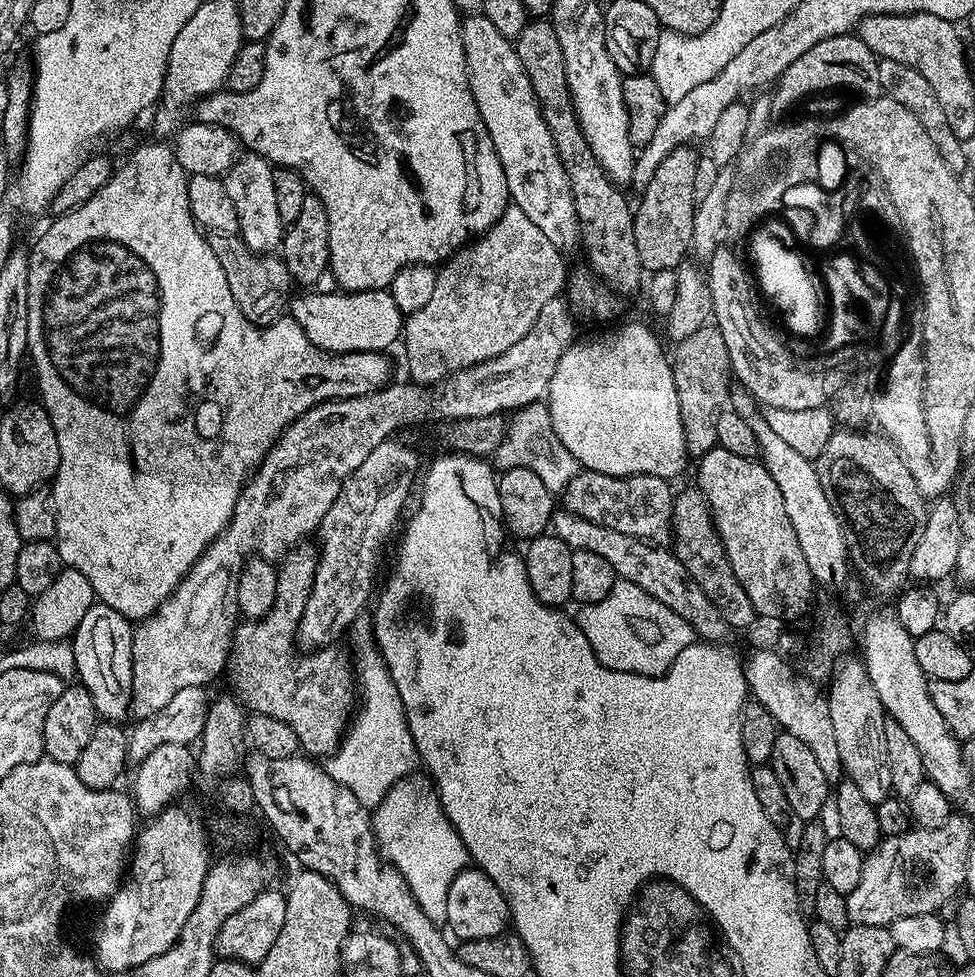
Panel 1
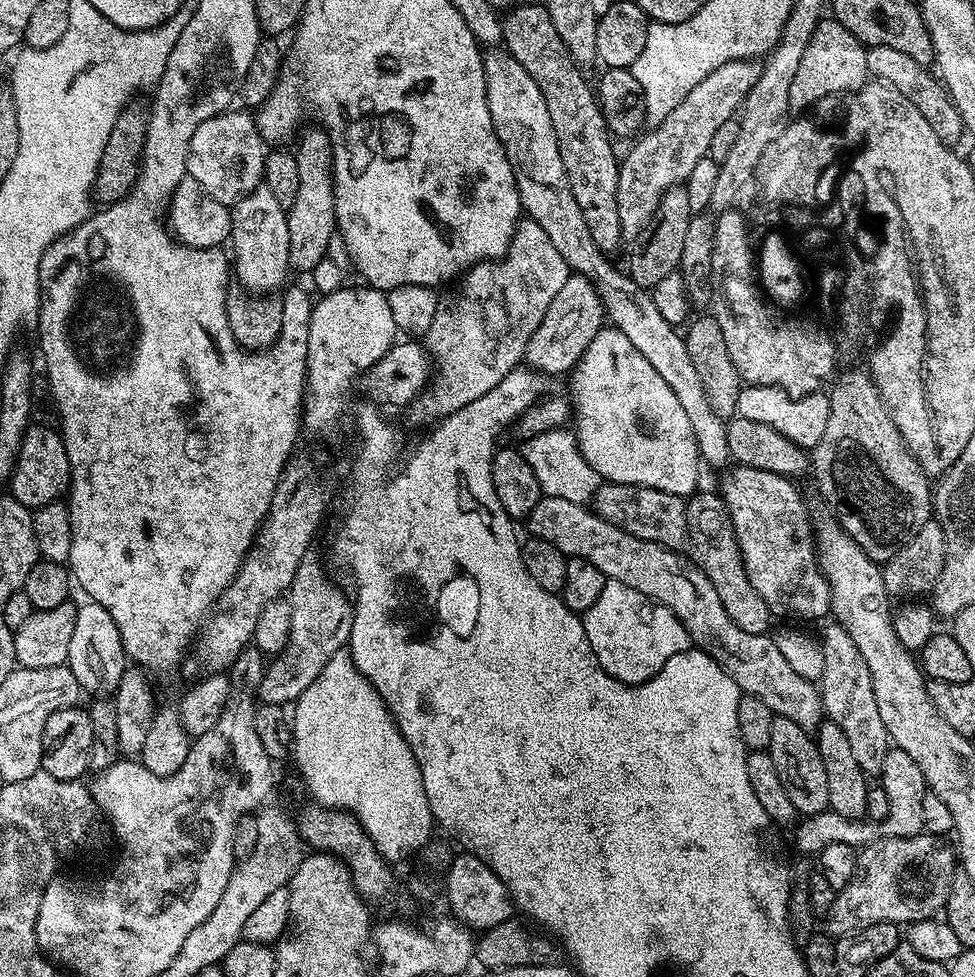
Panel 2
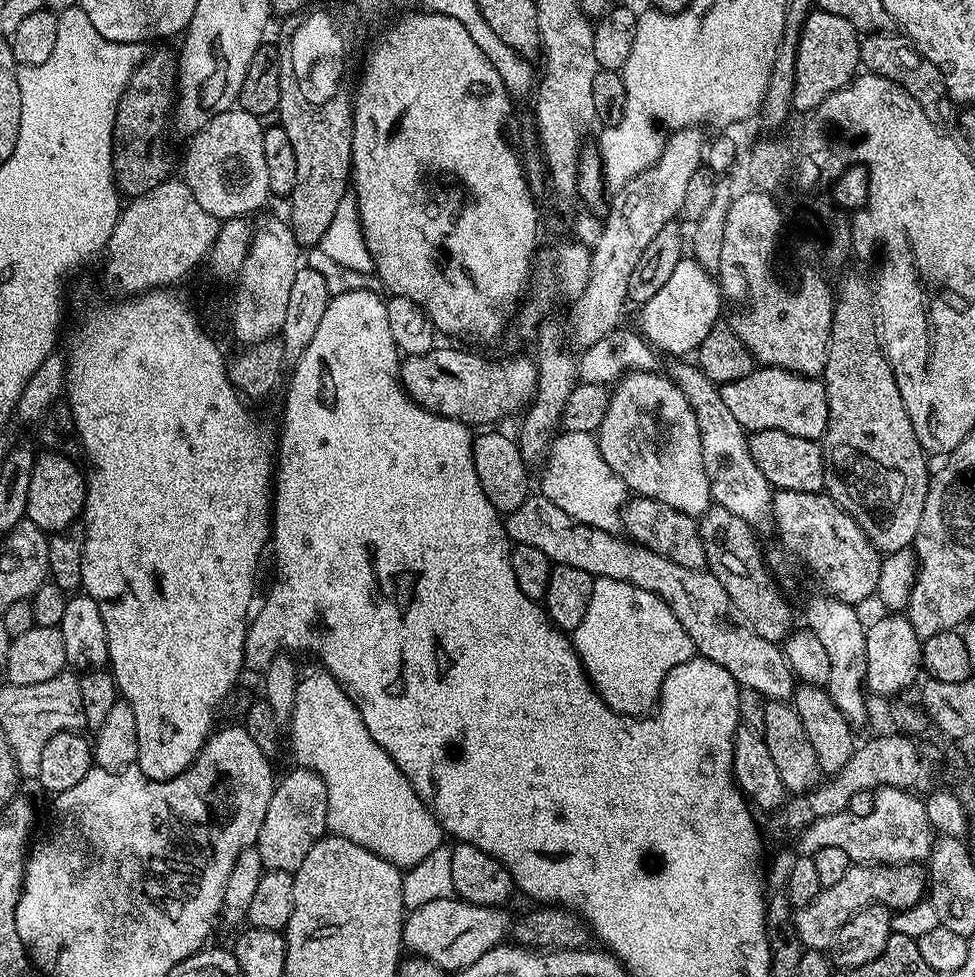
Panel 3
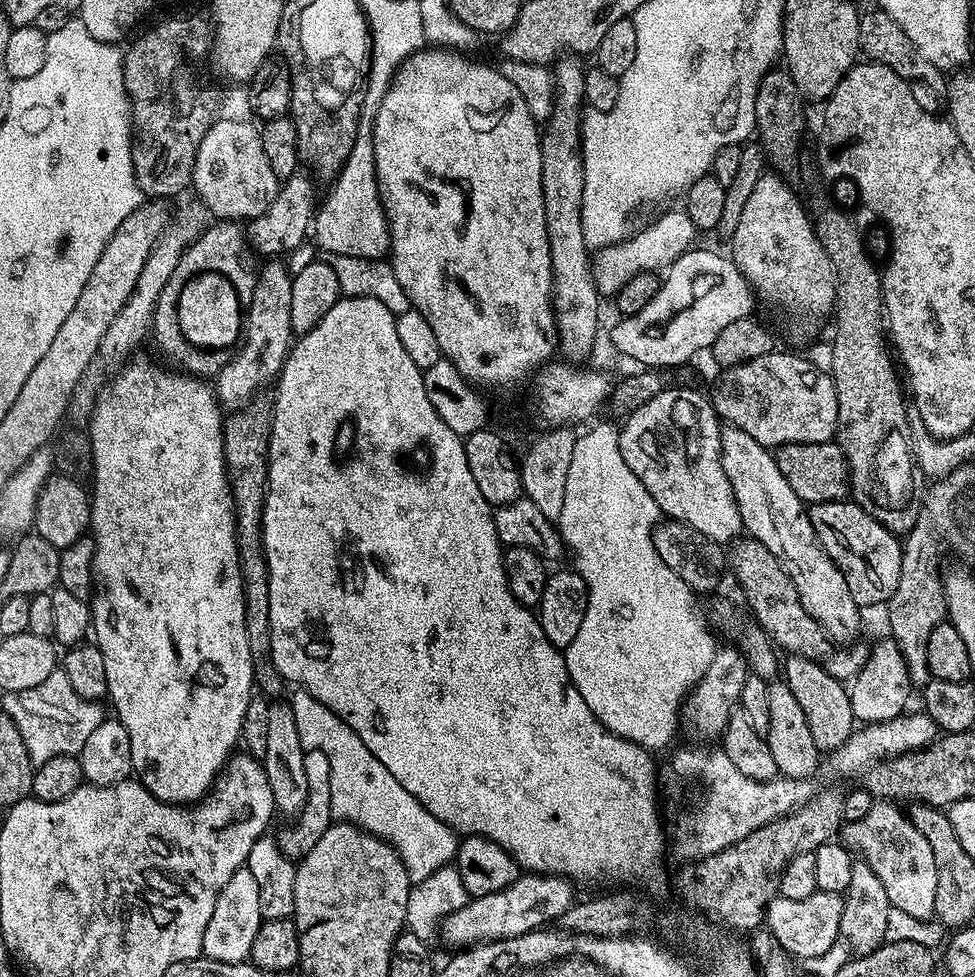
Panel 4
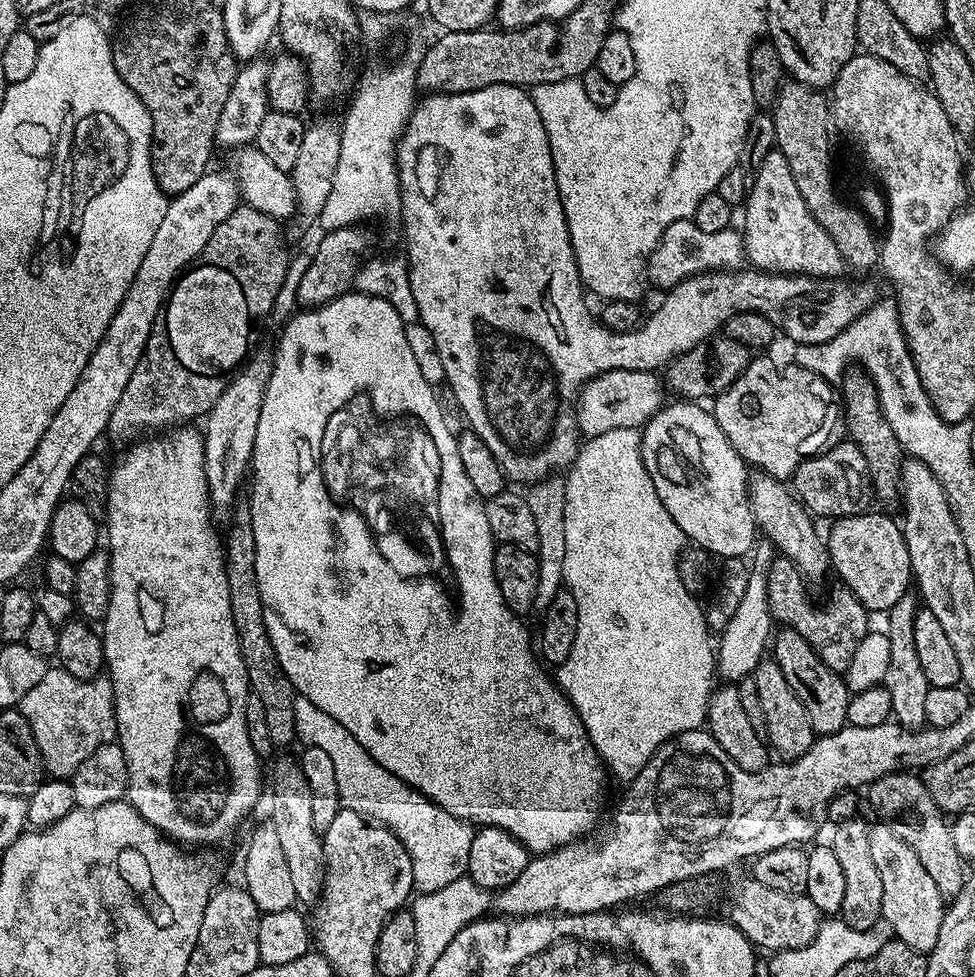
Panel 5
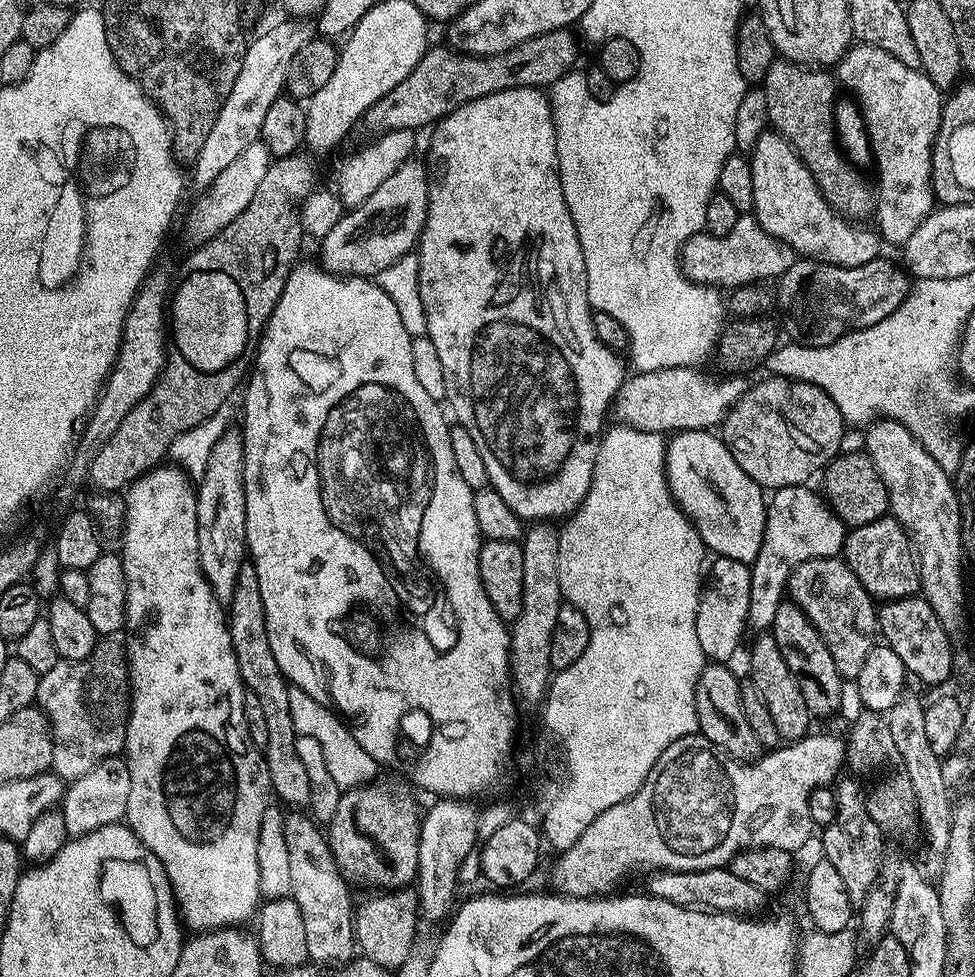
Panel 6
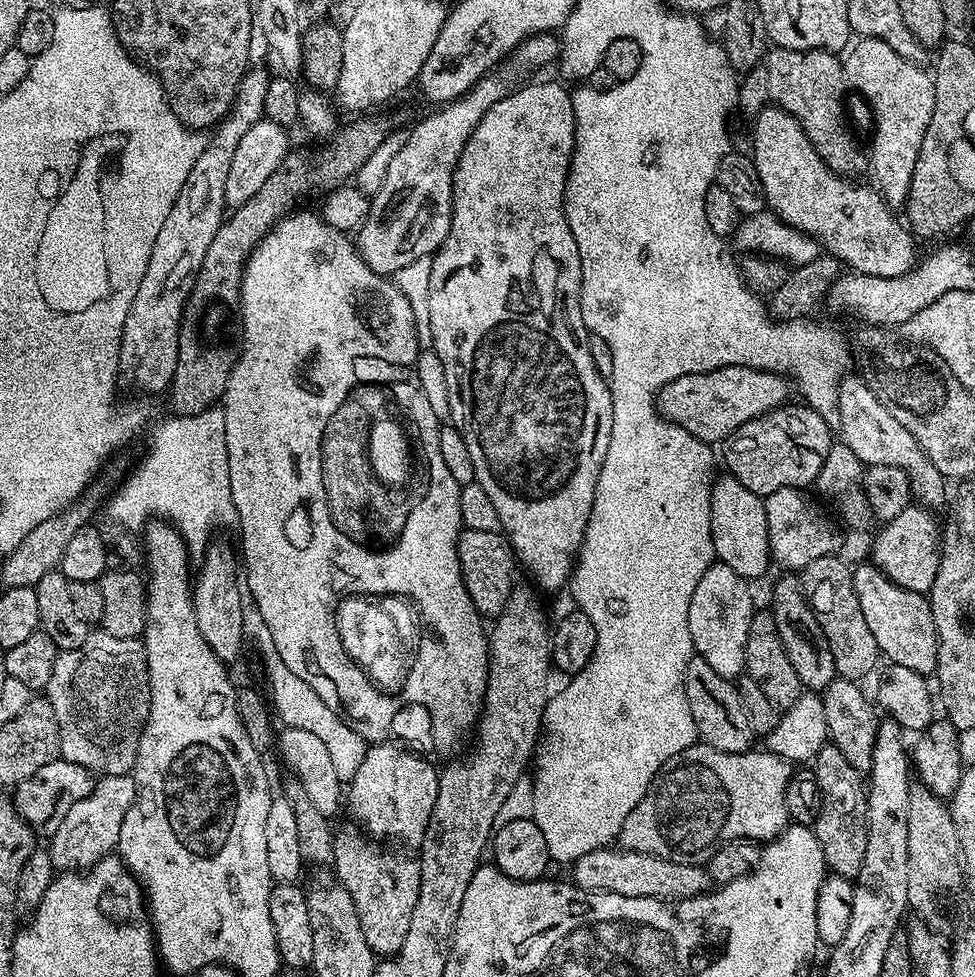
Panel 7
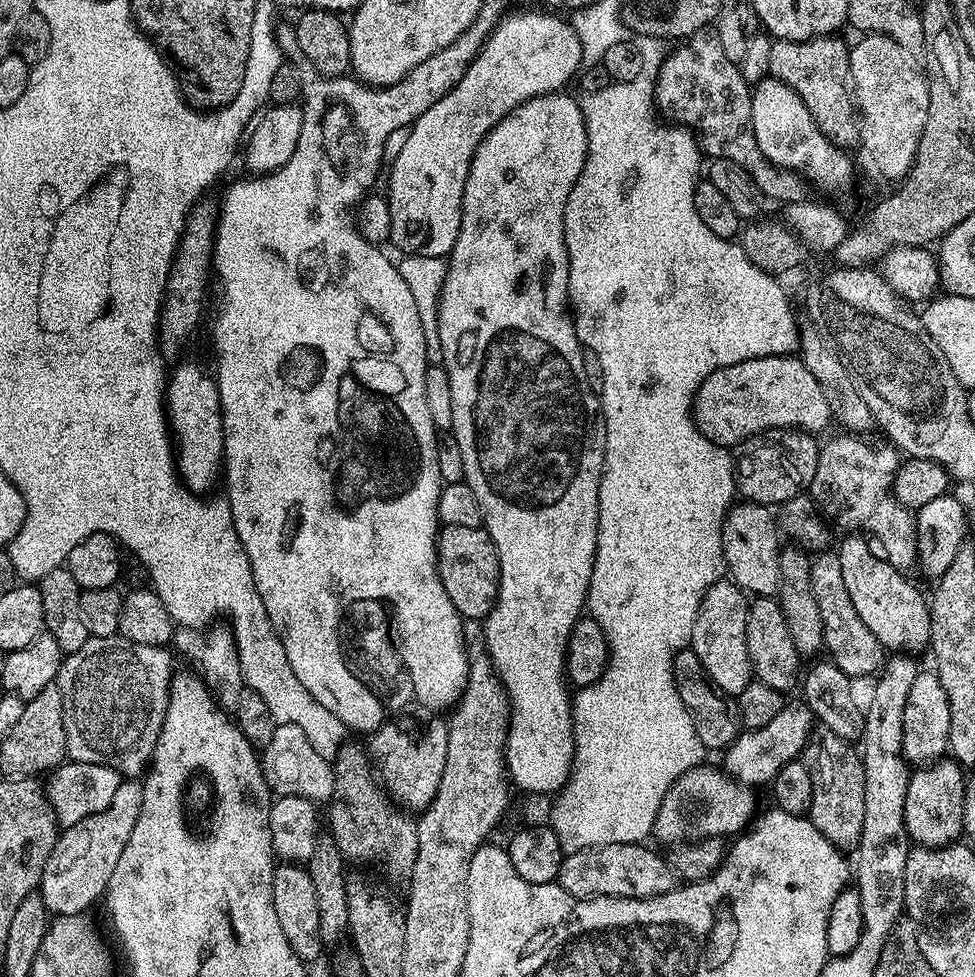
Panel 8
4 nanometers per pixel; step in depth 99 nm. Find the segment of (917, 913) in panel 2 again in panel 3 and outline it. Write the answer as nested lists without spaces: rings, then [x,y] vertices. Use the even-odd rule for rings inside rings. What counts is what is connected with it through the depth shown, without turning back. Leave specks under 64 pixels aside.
[[[853,863],[838,886],[821,888],[808,905],[796,908],[796,929],[800,943],[808,950],[828,950],[836,943],[836,936],[864,908],[882,904],[889,910],[901,910],[921,903],[926,896],[926,872],[919,863],[899,866],[873,866],[871,863]]]

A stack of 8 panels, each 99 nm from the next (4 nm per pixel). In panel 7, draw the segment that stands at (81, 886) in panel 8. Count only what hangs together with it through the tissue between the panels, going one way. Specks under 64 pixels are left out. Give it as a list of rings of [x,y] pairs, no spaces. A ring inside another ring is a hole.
[[[131,775],[101,776],[92,785],[92,792],[70,806],[70,814],[62,818],[62,826],[51,833],[52,867],[56,870],[76,870],[103,860],[120,843],[122,822],[136,797],[136,782]]]

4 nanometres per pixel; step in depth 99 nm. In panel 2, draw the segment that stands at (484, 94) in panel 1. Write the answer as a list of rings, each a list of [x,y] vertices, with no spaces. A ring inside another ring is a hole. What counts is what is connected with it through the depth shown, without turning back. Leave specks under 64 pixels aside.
[[[492,46],[484,52],[484,73],[486,74],[486,100],[490,106],[490,118],[494,122],[494,130],[498,134],[500,144],[504,148],[506,158],[512,167],[512,173],[516,179],[516,189],[520,195],[521,209],[526,213],[527,219],[538,222],[550,242],[558,249],[558,254],[568,263],[573,273],[587,276],[600,294],[600,301],[604,304],[604,310],[611,327],[617,328],[626,338],[630,338],[634,350],[658,370],[658,375],[678,394],[678,402],[682,410],[686,410],[686,418],[690,418],[690,426],[694,430],[696,445],[700,451],[703,463],[712,468],[723,469],[729,463],[728,446],[726,444],[726,432],[728,425],[725,417],[719,416],[708,404],[706,386],[702,386],[702,378],[698,375],[693,360],[690,358],[690,350],[686,350],[686,342],[678,331],[677,325],[666,322],[662,318],[658,306],[652,301],[652,293],[634,282],[627,271],[612,268],[609,257],[594,242],[590,235],[590,226],[586,226],[586,218],[582,218],[582,210],[578,210],[578,202],[574,198],[574,190],[570,190],[570,182],[566,178],[566,166],[562,166],[562,154],[558,150],[558,138],[554,134],[554,122],[550,122],[550,110],[546,110],[546,98],[542,98],[542,90],[538,90],[538,82],[522,70],[522,66],[508,51],[500,46]]]

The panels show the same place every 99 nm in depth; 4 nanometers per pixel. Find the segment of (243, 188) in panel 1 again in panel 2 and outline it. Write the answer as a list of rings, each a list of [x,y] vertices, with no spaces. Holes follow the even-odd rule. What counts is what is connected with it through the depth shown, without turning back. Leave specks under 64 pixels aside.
[[[259,186],[231,205],[230,211],[230,256],[234,261],[235,279],[236,276],[240,279],[237,280],[239,287],[249,294],[272,294],[283,289],[284,279],[290,273],[290,226],[286,209],[278,206],[268,188]]]

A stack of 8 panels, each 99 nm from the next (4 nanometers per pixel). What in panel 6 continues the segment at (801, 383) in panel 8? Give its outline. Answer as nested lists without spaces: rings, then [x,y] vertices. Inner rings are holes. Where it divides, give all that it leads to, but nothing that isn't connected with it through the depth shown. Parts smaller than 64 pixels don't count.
[[[699,367],[663,368],[653,372],[636,372],[629,375],[624,383],[614,392],[614,412],[621,425],[637,428],[643,432],[658,432],[661,434],[675,434],[686,430],[712,430],[723,425],[728,417],[728,411],[742,398],[746,381],[740,376],[728,376],[719,380],[716,376],[707,376],[700,372]]]

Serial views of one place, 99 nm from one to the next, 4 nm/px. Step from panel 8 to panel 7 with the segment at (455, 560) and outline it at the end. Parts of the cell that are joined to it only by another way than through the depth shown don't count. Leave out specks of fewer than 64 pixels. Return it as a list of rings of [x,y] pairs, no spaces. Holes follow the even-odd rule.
[[[464,530],[456,542],[456,553],[460,563],[460,576],[464,579],[464,585],[476,611],[484,618],[502,615],[508,608],[508,601],[511,600],[514,591],[512,571],[518,568],[518,560],[511,544],[500,532]]]

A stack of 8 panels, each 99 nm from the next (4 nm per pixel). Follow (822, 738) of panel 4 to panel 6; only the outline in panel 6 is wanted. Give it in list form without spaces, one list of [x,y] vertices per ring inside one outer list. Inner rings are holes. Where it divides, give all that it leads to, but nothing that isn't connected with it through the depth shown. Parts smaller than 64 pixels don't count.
[[[786,598],[778,606],[770,634],[774,642],[778,642],[778,650],[782,650],[782,658],[786,661],[790,674],[794,674],[794,682],[798,682],[798,690],[802,690],[802,698],[806,698],[810,714],[814,718],[820,718],[838,711],[844,700],[846,681],[838,666],[834,666],[834,658],[822,634],[818,634],[814,624],[791,598]]]

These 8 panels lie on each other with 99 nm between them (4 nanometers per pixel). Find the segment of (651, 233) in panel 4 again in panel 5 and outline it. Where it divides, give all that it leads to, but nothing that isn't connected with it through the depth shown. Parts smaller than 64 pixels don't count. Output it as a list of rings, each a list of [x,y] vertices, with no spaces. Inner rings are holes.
[[[678,219],[666,228],[658,247],[649,256],[646,274],[651,283],[653,281],[660,289],[667,290],[686,277],[695,276],[700,272],[741,269],[745,260],[744,237],[741,231],[731,227],[707,233],[699,229],[693,219]]]

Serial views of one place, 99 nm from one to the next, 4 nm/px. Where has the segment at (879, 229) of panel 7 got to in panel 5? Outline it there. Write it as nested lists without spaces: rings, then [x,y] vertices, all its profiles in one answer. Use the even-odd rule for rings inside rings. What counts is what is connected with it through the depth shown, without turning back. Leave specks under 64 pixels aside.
[[[778,150],[770,151],[762,162],[755,165],[754,175],[750,180],[748,199],[742,205],[744,211],[744,255],[753,269],[762,272],[783,272],[817,278],[840,278],[845,275],[846,265],[834,238],[826,234],[820,223],[810,214],[806,202],[802,202],[802,194],[794,182],[794,174],[790,174],[790,162]]]

